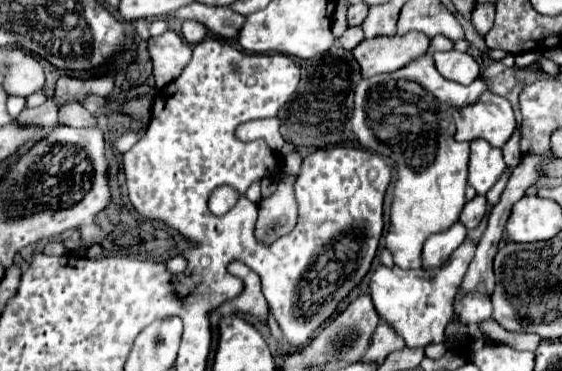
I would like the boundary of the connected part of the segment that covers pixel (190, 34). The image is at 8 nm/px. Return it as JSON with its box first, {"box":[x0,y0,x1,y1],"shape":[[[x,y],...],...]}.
{"box":[183,20,207,44],"shape":[[[185,20],[183,22],[183,38],[189,42],[189,44],[197,44],[201,42],[203,38],[207,36],[207,28],[199,22],[193,22],[193,20]]]}

